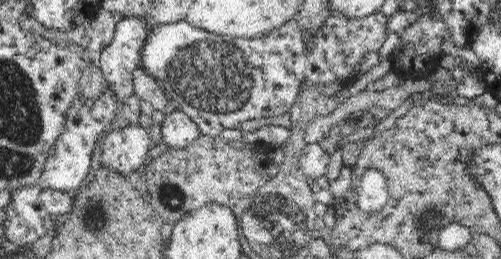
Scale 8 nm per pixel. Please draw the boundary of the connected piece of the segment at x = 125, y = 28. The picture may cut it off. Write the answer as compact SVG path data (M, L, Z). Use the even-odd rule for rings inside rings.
M119 16L115 26L114 36L104 51L96 55L100 64L100 70L106 79L108 87L116 93L117 99L124 100L134 94L133 71L139 66L139 51L143 49L147 39L148 18Z

